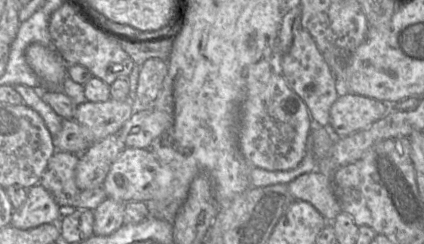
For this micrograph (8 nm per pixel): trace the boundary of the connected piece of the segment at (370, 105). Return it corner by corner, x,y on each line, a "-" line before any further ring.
341,91
330,108
330,125
338,137
345,137
368,128
389,110
388,103

